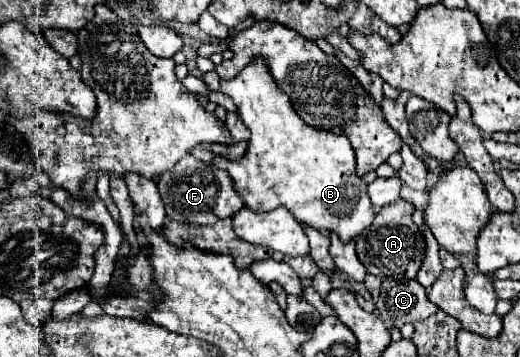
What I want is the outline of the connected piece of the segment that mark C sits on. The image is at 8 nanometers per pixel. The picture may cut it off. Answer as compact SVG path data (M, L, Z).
M385 278L381 286L381 294L377 300L377 314L379 318L387 324L387 328L401 328L407 322L419 322L425 320L427 316L433 316L439 308L429 302L427 290L417 282L417 280L395 280L395 278Z

